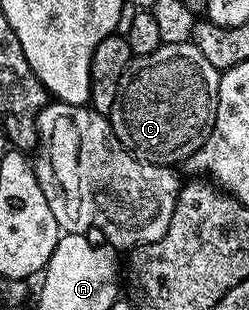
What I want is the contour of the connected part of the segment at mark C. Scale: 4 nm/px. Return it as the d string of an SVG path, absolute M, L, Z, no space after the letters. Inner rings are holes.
M193 41L180 44L163 44L151 54L131 57L116 92L116 104L109 112L109 120L125 150L142 162L154 162L158 166L185 163L195 154L212 132L218 107L218 79L220 72L208 64Z

